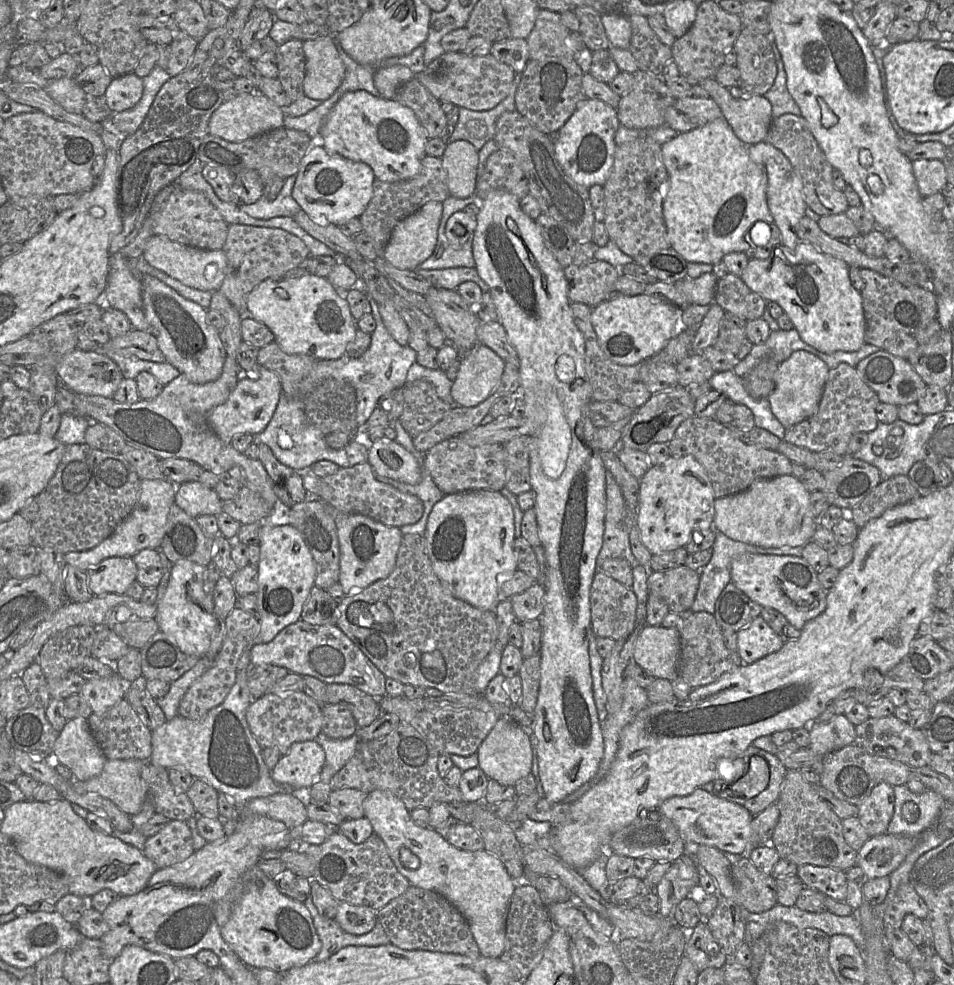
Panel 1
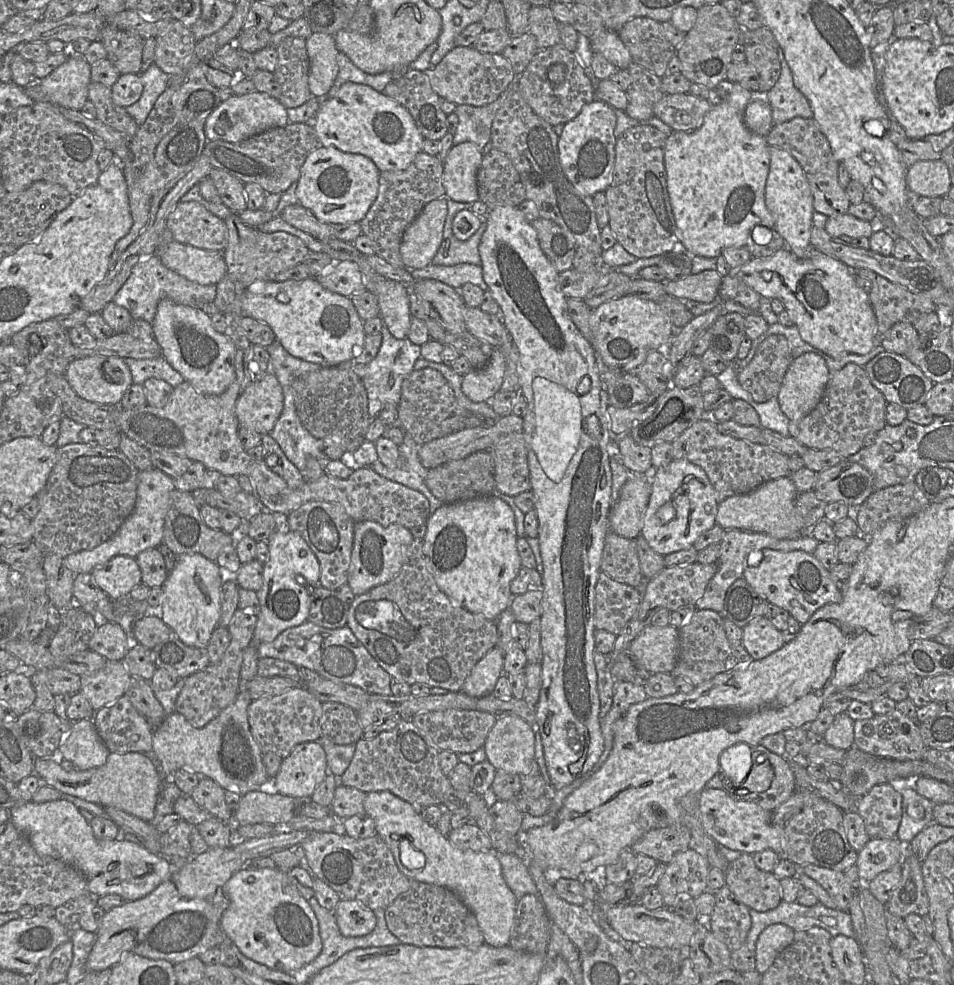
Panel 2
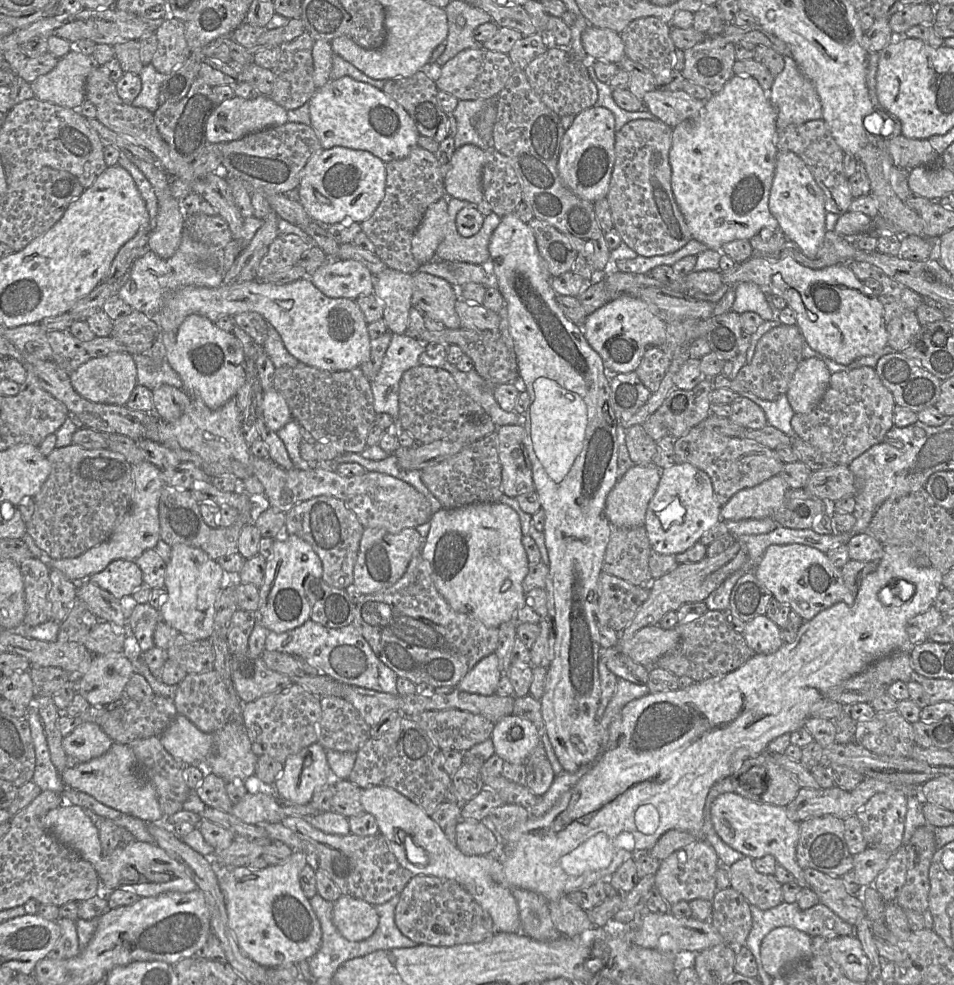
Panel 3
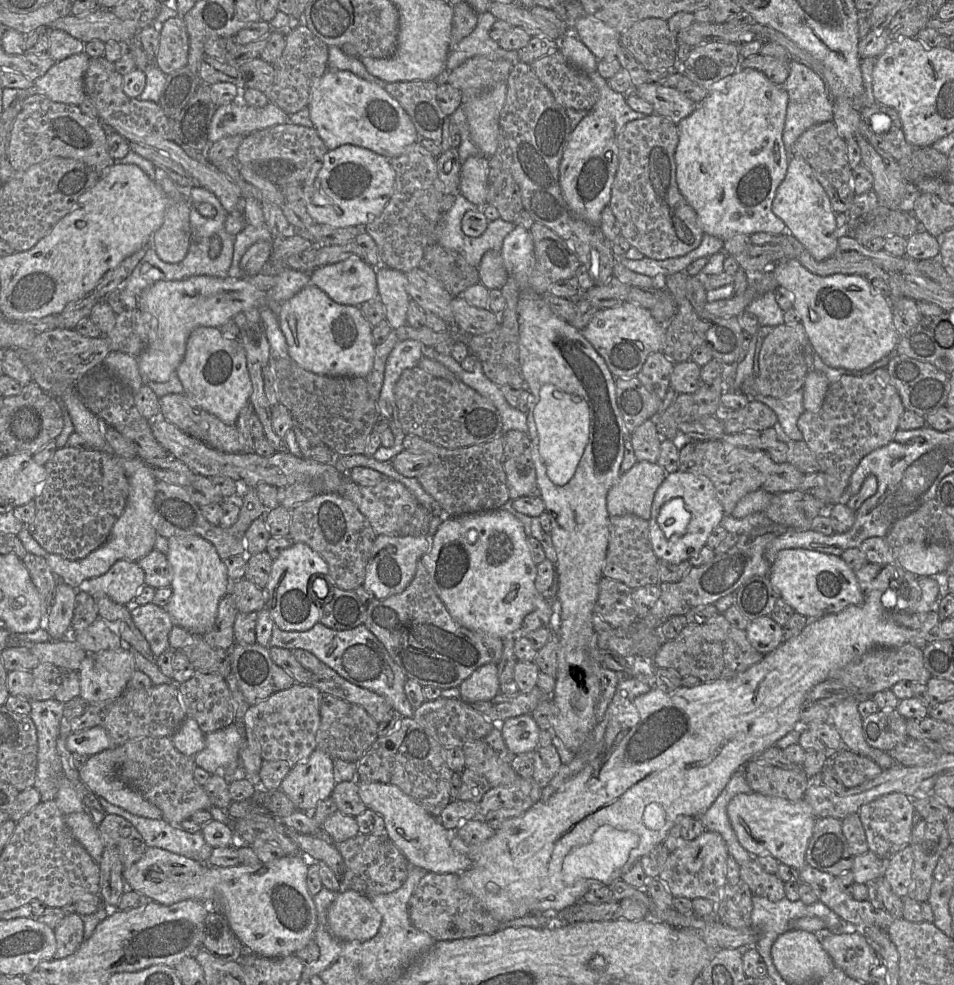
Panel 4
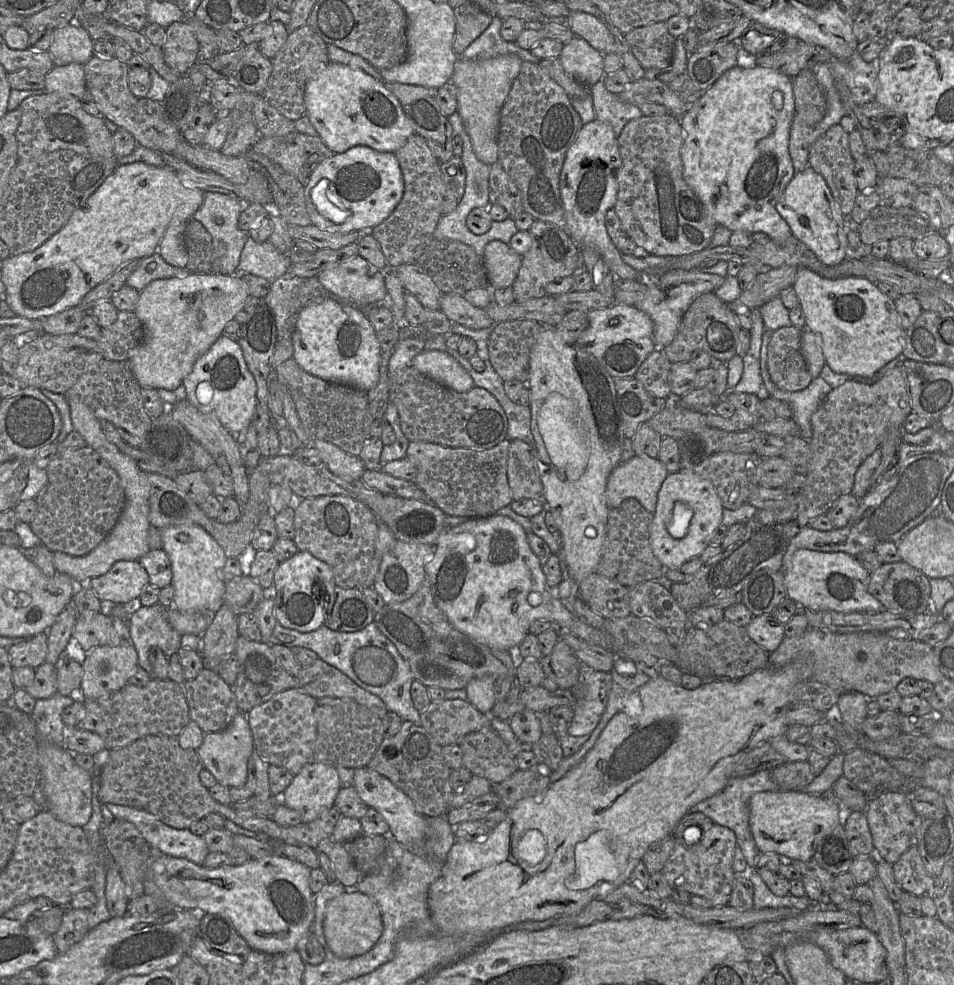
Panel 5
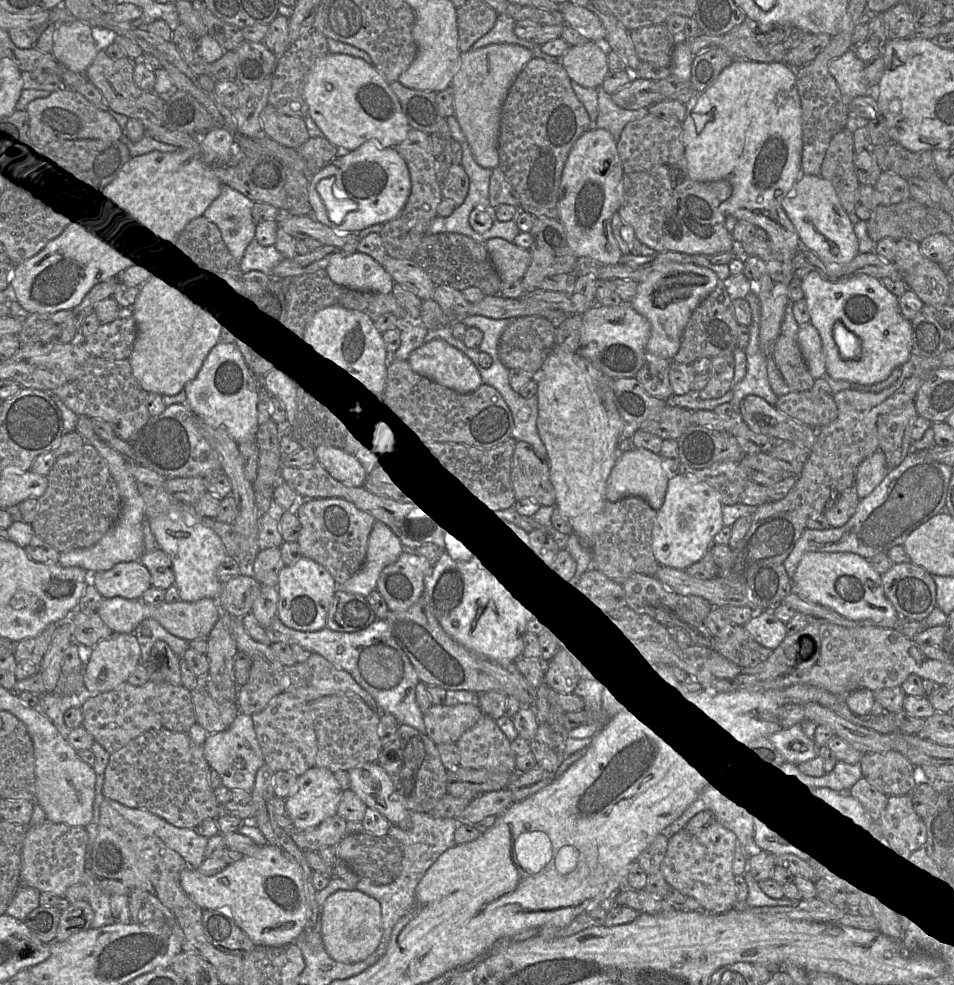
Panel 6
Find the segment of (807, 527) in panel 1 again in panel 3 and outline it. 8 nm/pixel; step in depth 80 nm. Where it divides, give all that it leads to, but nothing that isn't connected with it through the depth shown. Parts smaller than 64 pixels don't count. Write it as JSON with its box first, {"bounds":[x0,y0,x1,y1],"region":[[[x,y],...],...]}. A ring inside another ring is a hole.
{"bounds":[720,475,789,521],"region":[[[776,475],[760,485],[746,488],[722,506],[720,521],[741,521],[771,517],[784,503],[789,486]]]}

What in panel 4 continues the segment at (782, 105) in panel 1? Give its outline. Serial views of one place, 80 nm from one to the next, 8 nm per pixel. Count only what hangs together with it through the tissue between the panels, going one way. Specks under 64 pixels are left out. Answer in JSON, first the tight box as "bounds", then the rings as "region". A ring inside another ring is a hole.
{"bounds":[783,62,833,160],"region":[[[789,62],[789,75],[783,83],[788,93],[788,105],[783,130],[783,143],[788,160],[793,156],[793,146],[796,140],[813,125],[832,121],[833,102],[823,78],[806,65]]]}

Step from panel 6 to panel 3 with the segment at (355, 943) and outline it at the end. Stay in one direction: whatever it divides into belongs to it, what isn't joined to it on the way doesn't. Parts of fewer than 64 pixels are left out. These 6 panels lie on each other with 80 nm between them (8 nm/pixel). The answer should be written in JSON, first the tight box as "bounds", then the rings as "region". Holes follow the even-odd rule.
{"bounds":[333,894,379,941],"region":[[[341,894],[333,905],[333,923],[347,940],[361,941],[375,932],[379,915],[368,902]]]}

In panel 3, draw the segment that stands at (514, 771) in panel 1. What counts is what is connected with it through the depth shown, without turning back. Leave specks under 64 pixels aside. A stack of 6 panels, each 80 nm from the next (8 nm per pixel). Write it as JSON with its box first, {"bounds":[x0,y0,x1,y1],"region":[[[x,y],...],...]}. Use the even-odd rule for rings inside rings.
{"bounds":[490,714,540,764],"region":[[[511,714],[495,723],[490,739],[495,755],[506,763],[525,764],[540,743],[540,734],[531,721]]]}

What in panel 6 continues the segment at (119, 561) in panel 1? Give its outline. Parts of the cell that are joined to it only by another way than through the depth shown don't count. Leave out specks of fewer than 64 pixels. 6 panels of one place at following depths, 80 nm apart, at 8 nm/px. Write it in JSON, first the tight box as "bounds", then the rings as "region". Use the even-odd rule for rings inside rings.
{"bounds":[89,560,152,600],"region":[[[139,560],[120,562],[108,571],[91,574],[89,582],[104,599],[122,597],[138,600],[152,586],[149,571]]]}

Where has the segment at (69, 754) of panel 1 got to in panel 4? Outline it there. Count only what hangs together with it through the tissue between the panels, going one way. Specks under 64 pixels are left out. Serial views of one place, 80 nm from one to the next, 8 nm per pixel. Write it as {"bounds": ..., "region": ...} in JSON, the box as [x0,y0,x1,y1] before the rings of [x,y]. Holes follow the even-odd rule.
{"bounds":[66,726,114,755],"region":[[[95,726],[72,733],[66,741],[66,748],[73,753],[87,755],[99,754],[114,747],[114,743],[103,727]]]}

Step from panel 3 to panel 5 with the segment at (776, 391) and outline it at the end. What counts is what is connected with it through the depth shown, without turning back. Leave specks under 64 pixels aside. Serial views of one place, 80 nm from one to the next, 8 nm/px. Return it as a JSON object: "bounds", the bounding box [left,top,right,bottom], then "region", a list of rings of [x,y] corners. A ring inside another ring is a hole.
{"bounds":[767,326,813,390],"region":[[[789,326],[772,333],[768,345],[767,367],[771,380],[781,390],[803,390],[813,379],[801,352],[803,329]]]}

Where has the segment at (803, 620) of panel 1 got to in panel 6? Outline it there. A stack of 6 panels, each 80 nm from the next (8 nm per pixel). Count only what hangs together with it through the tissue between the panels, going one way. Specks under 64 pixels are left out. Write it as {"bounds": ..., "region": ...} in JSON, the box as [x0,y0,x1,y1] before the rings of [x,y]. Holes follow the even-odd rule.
{"bounds":[791,552,898,621],"region":[[[807,552],[791,579],[792,593],[854,621],[898,619],[884,593],[881,574],[863,557],[850,552]]]}

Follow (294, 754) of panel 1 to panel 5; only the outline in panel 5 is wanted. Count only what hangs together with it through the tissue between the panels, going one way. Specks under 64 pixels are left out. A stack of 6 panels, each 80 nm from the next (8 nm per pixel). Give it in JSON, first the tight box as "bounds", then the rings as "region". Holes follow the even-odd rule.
{"bounds":[281,762,340,823],"region":[[[311,762],[293,777],[281,796],[281,803],[298,811],[302,823],[309,823],[324,810],[334,806],[340,788],[336,767]]]}

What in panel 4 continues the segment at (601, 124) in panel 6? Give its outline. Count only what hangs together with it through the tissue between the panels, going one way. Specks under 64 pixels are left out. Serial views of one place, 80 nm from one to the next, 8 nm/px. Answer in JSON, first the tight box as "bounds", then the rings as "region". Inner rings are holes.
{"bounds":[588,71,647,135],"region":[[[597,71],[588,74],[599,91],[599,99],[592,112],[599,116],[608,116],[614,122],[614,132],[618,135],[626,123],[645,118],[647,115],[634,111],[626,102],[625,95],[612,90]]]}

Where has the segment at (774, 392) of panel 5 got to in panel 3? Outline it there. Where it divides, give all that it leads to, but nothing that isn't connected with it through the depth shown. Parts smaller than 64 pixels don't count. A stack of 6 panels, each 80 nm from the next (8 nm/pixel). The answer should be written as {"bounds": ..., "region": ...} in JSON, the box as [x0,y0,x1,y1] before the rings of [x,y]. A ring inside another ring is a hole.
{"bounds":[738,392,798,439],"region":[[[740,392],[738,394],[750,399],[763,409],[768,425],[777,428],[791,439],[798,437],[791,426],[791,420],[795,415],[795,412],[793,411],[786,394],[781,395],[774,401],[762,400],[750,392]]]}

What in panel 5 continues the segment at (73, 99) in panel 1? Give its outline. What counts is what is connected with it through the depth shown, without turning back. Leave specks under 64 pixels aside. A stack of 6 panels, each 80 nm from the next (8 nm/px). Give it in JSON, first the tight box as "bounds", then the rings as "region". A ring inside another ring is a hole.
{"bounds":[44,65,86,100],"region":[[[54,65],[45,75],[44,91],[69,94],[80,100],[86,92],[84,65]]]}

